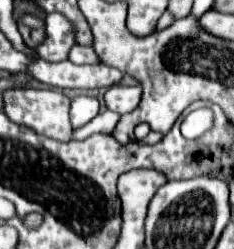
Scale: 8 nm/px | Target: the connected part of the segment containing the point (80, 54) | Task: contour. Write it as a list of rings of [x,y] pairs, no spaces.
[[[75,44],[71,48],[69,60],[75,64],[101,64],[99,56],[95,54],[95,50],[91,46],[79,46],[79,44]]]

